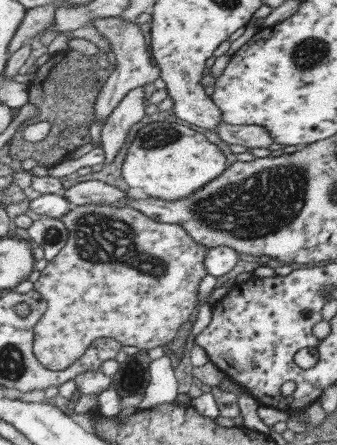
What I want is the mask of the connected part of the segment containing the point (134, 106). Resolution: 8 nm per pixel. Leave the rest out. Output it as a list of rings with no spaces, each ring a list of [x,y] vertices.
[[[143,88],[129,90],[113,108],[101,126],[100,147],[104,151],[104,163],[109,163],[125,143],[129,127],[135,125],[144,114]]]

